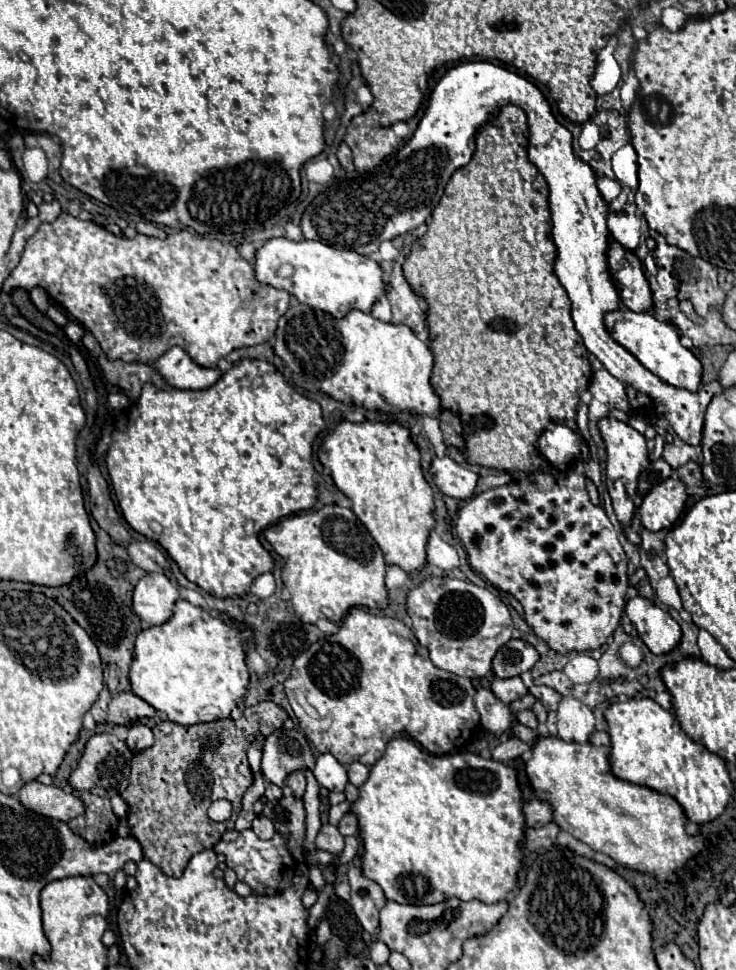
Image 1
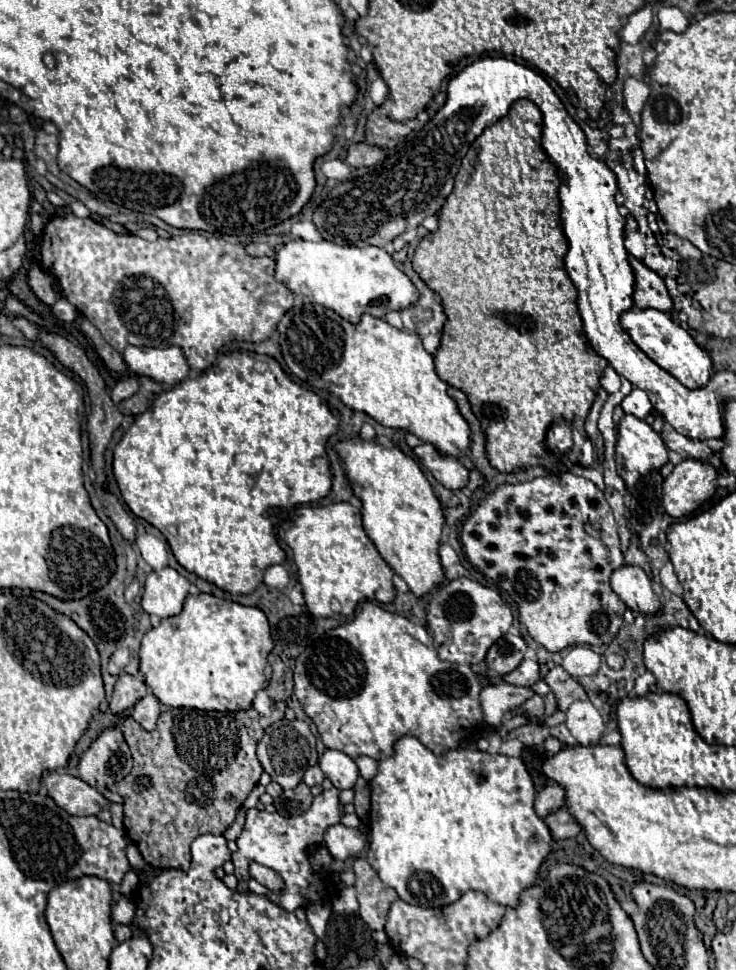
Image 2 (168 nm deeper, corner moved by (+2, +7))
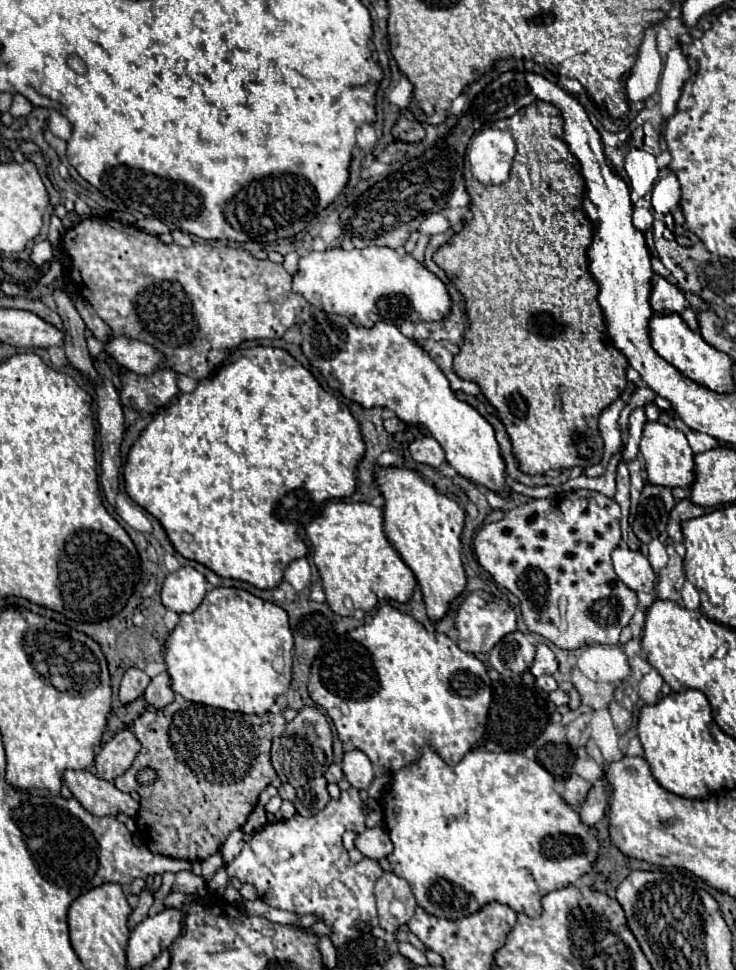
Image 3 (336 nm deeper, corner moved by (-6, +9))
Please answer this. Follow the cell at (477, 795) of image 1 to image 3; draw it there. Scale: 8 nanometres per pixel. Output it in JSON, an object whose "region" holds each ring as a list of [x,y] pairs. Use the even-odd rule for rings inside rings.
{"region":[[[424,746],[420,750],[420,760],[412,762],[410,766],[404,766],[402,770],[396,770],[392,774],[392,788],[384,798],[384,826],[392,840],[392,854],[388,856],[388,862],[392,866],[392,872],[404,880],[408,880],[412,894],[416,896],[416,902],[426,912],[440,916],[440,918],[464,918],[476,910],[480,910],[484,904],[496,900],[502,904],[508,904],[516,912],[524,912],[528,916],[538,916],[542,912],[540,900],[552,890],[560,890],[572,882],[576,882],[580,876],[588,872],[588,868],[594,864],[598,856],[598,840],[590,834],[590,828],[580,822],[578,812],[568,806],[560,794],[554,790],[554,778],[550,772],[546,772],[536,760],[528,760],[526,756],[518,752],[488,752],[488,750],[472,750],[468,752],[458,764],[450,766],[446,764],[430,746]]]}

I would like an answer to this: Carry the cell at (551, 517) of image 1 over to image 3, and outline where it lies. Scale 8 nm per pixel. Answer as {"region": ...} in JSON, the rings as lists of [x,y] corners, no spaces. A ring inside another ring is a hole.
{"region":[[[568,490],[520,504],[506,512],[502,520],[486,524],[474,538],[474,552],[496,584],[504,586],[520,600],[522,618],[530,632],[544,636],[558,648],[574,650],[588,644],[618,644],[622,628],[628,626],[636,612],[636,594],[618,580],[612,568],[610,554],[620,544],[618,502],[596,490]]]}

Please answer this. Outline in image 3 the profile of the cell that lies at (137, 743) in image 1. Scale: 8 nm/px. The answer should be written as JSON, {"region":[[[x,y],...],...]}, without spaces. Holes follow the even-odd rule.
{"region":[[[166,672],[152,678],[150,686],[144,692],[144,700],[148,704],[148,710],[162,710],[174,700],[174,692],[170,688],[170,678]]]}

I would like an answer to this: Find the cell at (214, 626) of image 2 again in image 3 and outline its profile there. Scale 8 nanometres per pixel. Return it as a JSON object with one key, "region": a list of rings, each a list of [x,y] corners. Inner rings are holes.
{"region":[[[212,588],[202,604],[190,612],[180,614],[178,626],[164,642],[164,662],[170,674],[170,686],[176,694],[190,702],[244,714],[264,714],[274,704],[274,696],[284,694],[292,680],[292,632],[288,614],[262,598],[238,588]]]}

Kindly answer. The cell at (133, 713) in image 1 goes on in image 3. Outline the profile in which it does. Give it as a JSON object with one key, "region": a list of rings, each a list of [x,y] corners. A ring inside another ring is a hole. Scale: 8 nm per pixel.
{"region":[[[130,668],[126,670],[126,674],[122,676],[122,682],[120,682],[120,702],[122,704],[130,704],[134,702],[136,698],[140,698],[146,690],[146,686],[150,684],[150,678],[138,670],[138,668]]]}

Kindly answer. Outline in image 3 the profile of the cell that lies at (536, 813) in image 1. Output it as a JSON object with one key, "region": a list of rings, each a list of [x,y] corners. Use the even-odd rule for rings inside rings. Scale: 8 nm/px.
{"region":[[[572,774],[566,784],[564,784],[564,790],[562,790],[562,798],[566,804],[570,804],[572,808],[576,808],[588,794],[588,790],[592,788],[592,784],[576,774]]]}

